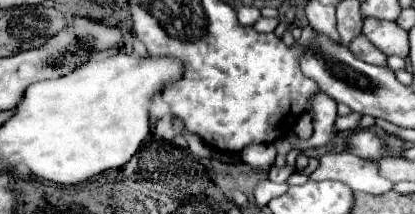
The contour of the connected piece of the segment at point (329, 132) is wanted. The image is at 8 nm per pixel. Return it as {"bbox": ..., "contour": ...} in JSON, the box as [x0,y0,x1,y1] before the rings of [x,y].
{"bbox":[277,93,337,155],"contour":[[[315,93],[311,97],[307,113],[313,119],[315,131],[310,139],[302,140],[297,138],[292,142],[289,138],[280,139],[277,142],[277,153],[287,155],[293,149],[304,150],[308,148],[327,145],[335,137],[335,117],[337,117],[337,103],[323,93]]]}

